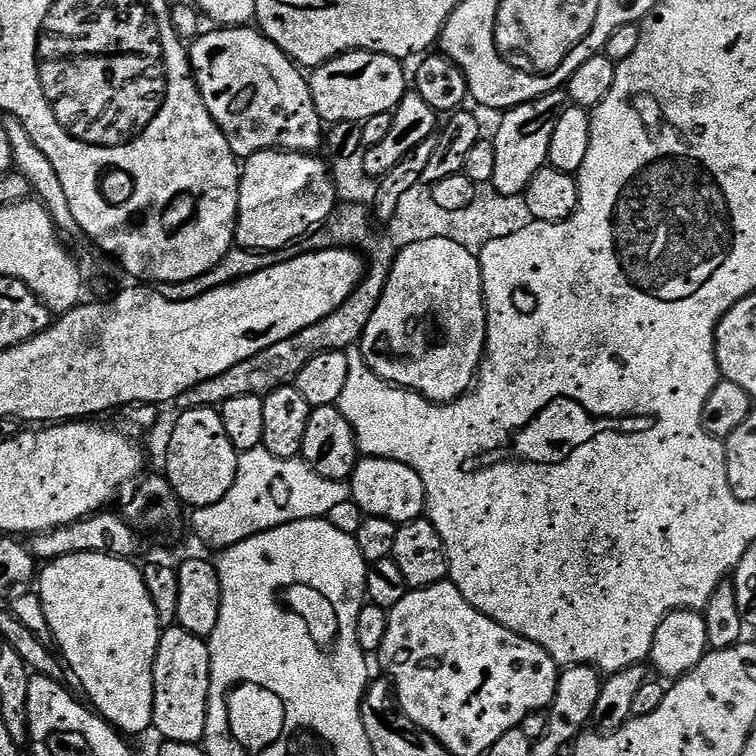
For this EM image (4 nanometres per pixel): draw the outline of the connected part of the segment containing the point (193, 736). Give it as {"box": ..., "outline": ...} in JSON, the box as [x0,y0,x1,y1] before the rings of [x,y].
{"box":[152,626,210,744],"outline":[[[173,626],[160,633],[154,662],[154,706],[152,728],[164,735],[165,741],[200,744],[206,734],[206,714],[210,694],[210,650],[203,636],[190,634]]]}

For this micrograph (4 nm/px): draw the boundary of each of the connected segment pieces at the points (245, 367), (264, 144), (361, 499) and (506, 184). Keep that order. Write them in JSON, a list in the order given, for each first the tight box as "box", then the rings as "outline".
[{"box":[174,271,388,410],"outline":[[[369,271],[354,290],[354,294],[350,294],[350,298],[346,298],[346,302],[342,302],[342,306],[338,306],[338,310],[334,310],[334,314],[330,314],[326,318],[322,318],[322,322],[314,322],[314,326],[254,354],[254,358],[246,358],[246,362],[238,362],[238,366],[226,370],[226,374],[218,374],[218,378],[210,378],[198,386],[186,390],[174,401],[175,407],[180,410],[219,409],[221,404],[230,402],[230,398],[239,398],[241,394],[265,397],[269,392],[295,385],[298,374],[302,374],[302,366],[306,366],[306,362],[310,362],[310,358],[323,352],[342,352],[359,345],[360,341],[364,339],[366,326],[370,326],[370,318],[374,318],[374,310],[378,310],[378,302],[380,295],[384,292],[386,281],[388,281],[387,271]]]},{"box":[188,26,326,158],"outline":[[[220,26],[212,31],[216,32],[205,31],[191,41],[188,61],[192,63],[192,74],[196,77],[202,102],[206,110],[210,110],[210,118],[214,118],[214,122],[222,130],[226,142],[230,142],[233,154],[237,158],[247,158],[273,150],[319,153],[326,128],[314,106],[308,85],[309,77],[301,71],[296,61],[290,59],[277,44],[270,42],[255,27]]]},{"box":[350,456,428,526],"outline":[[[377,456],[357,459],[350,477],[352,500],[364,511],[365,516],[377,516],[394,522],[397,526],[421,519],[428,507],[422,478],[410,466]]]},{"box":[491,90,570,196],"outline":[[[557,90],[520,104],[517,108],[507,109],[496,128],[496,136],[492,140],[494,146],[494,178],[491,187],[496,192],[507,196],[518,196],[530,186],[530,178],[538,174],[548,164],[550,138],[554,135],[554,126],[558,126],[558,118],[562,118],[570,101],[567,91]]]}]

